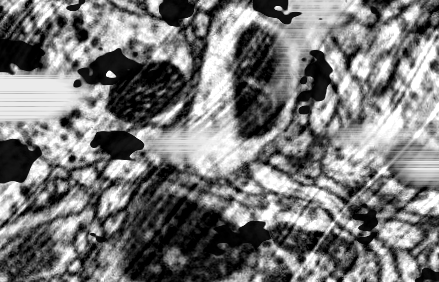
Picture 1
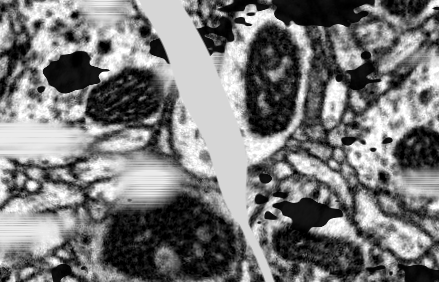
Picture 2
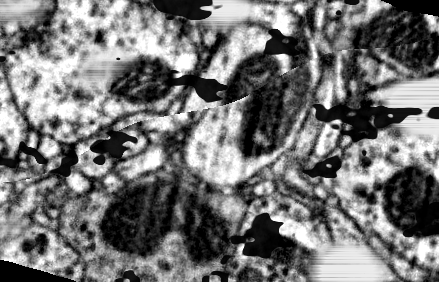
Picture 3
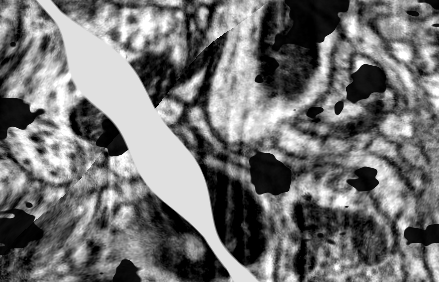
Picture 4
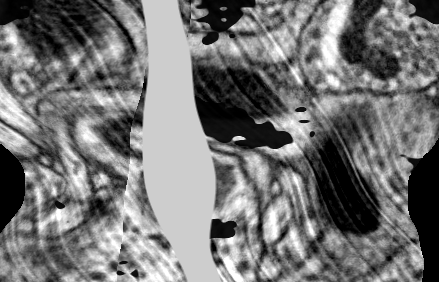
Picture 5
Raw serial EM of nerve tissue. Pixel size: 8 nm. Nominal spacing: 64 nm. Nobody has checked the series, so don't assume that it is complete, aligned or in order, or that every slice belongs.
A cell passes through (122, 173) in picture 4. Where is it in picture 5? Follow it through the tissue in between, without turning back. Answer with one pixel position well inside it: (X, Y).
(276, 218)

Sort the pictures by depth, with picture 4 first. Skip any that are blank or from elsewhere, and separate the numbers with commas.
4, 1, 2, 3, 5

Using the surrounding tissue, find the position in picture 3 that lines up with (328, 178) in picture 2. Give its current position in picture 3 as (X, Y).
(309, 203)

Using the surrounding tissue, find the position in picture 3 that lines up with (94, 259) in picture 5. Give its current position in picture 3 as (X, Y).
(131, 28)

